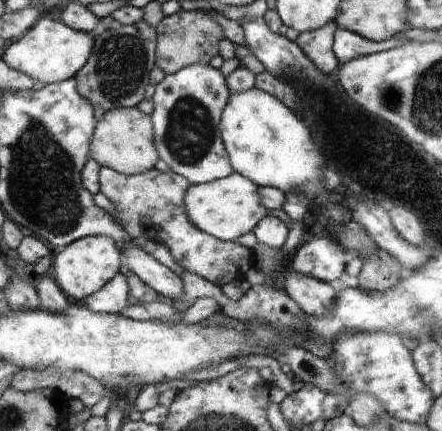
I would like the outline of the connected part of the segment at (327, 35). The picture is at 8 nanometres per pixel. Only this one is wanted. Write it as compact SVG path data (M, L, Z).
M330 22L322 29L299 33L296 38L298 47L304 55L315 63L324 74L332 73L339 67L339 61L333 52L333 39L337 23Z

